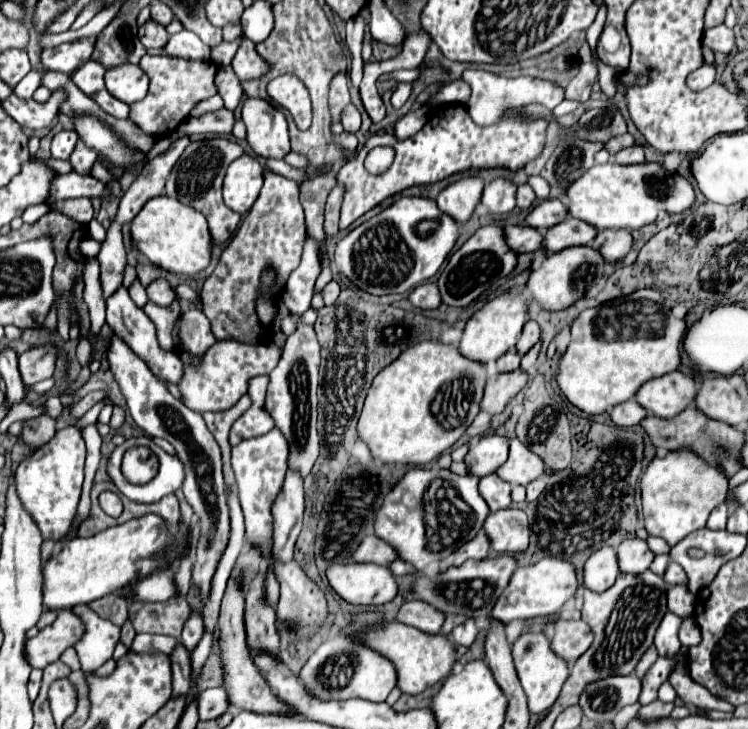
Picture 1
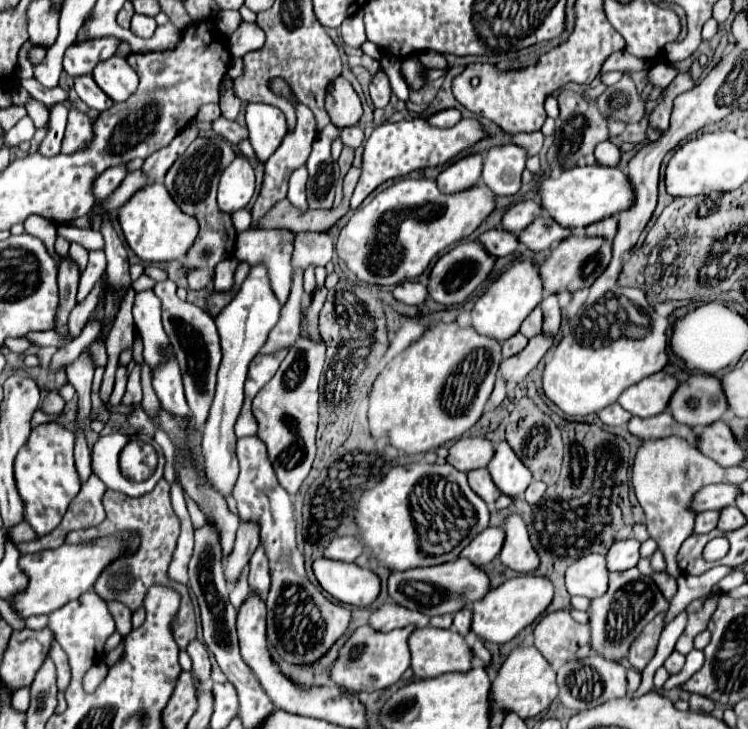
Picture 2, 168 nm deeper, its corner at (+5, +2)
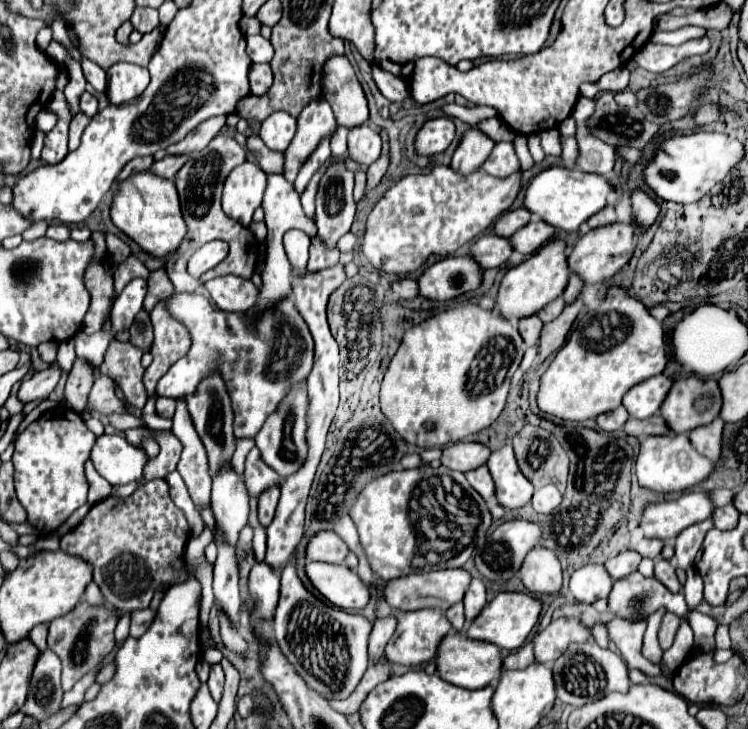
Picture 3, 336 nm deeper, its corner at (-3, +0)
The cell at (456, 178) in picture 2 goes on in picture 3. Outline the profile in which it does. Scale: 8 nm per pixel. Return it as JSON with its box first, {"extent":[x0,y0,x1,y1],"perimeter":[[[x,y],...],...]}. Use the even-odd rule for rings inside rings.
{"extent":[451,128,495,174],"perimeter":[[[477,128],[465,130],[459,140],[459,146],[453,154],[451,168],[461,174],[469,174],[473,170],[479,170],[479,166],[491,154],[493,146],[495,146],[495,142],[487,134],[483,134],[481,130],[477,130]]]}

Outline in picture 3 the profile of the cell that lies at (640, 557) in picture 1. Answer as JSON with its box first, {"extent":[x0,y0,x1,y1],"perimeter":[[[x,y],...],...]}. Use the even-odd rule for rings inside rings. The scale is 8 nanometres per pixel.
{"extent":[603,550,641,580],"perimeter":[[[625,550],[625,552],[617,554],[615,558],[607,560],[603,566],[605,566],[605,570],[609,572],[609,576],[611,576],[613,580],[619,580],[619,578],[623,578],[623,576],[635,572],[637,566],[639,566],[639,562],[641,562],[641,556],[639,556],[637,552]]]}

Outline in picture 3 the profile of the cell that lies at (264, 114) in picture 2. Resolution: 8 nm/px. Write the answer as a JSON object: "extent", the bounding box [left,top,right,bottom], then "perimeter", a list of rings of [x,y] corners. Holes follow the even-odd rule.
{"extent":[259,112,297,152],"perimeter":[[[275,112],[267,120],[263,120],[259,136],[269,150],[283,152],[291,144],[293,136],[295,136],[295,128],[297,128],[297,124],[291,114]]]}

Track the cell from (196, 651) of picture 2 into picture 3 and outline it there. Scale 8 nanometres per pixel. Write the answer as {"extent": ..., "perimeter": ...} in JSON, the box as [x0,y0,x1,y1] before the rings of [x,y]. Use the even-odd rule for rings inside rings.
{"extent":[207,664,225,702],"perimeter":[[[219,664],[211,666],[211,676],[209,676],[207,686],[209,686],[209,692],[211,692],[211,696],[213,696],[215,702],[221,700],[221,694],[223,694],[223,682],[225,682],[225,678],[223,678],[223,670],[221,670],[221,666],[219,666]]]}

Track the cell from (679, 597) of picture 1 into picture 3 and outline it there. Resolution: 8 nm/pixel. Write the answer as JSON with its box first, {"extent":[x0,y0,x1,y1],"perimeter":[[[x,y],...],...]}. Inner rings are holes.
{"extent":[655,558,681,592],"perimeter":[[[663,558],[655,560],[655,578],[661,580],[671,592],[679,592],[681,590],[681,584],[677,580],[675,566],[671,564],[671,560],[663,560]]]}

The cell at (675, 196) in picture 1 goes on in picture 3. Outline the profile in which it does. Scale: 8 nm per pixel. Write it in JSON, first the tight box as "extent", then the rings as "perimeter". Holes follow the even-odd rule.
{"extent":[523,166,611,232],"perimeter":[[[551,166],[543,172],[539,172],[527,192],[525,192],[525,202],[523,206],[539,216],[543,222],[549,222],[553,228],[565,230],[565,232],[577,232],[579,226],[593,214],[597,214],[605,204],[607,204],[607,196],[611,192],[611,184],[601,178],[599,174],[587,174],[581,170],[569,170],[563,166]]]}

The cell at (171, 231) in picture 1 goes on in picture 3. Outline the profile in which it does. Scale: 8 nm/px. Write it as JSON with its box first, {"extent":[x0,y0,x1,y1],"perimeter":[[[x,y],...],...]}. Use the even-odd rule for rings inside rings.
{"extent":[111,170,187,258],"perimeter":[[[149,170],[137,172],[137,174],[129,176],[127,180],[121,180],[119,184],[115,184],[111,220],[121,232],[125,232],[143,250],[147,250],[149,254],[153,254],[157,258],[173,254],[187,234],[187,226],[181,216],[175,182],[165,180]]]}

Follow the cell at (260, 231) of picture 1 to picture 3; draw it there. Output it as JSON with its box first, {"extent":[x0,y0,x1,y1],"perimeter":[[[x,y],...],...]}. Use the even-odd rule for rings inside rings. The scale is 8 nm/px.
{"extent":[285,98,337,182],"perimeter":[[[325,98],[311,100],[297,118],[297,134],[289,148],[285,150],[285,178],[295,182],[299,168],[309,158],[309,154],[317,148],[325,134],[333,134],[337,128],[333,110]]]}

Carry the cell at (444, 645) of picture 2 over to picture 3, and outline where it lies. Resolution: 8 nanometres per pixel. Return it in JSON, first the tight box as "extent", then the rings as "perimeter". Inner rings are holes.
{"extent":[435,632,503,690],"perimeter":[[[451,632],[439,644],[439,652],[437,652],[435,662],[437,662],[437,674],[443,680],[457,684],[461,688],[479,690],[479,688],[489,686],[493,680],[501,678],[503,658],[501,658],[501,650],[497,646],[493,646],[491,642],[477,642],[477,640],[463,636],[461,632]]]}

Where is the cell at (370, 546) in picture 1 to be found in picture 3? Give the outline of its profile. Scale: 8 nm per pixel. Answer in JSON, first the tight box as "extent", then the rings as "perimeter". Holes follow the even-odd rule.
{"extent":[305,532,349,564],"perimeter":[[[317,532],[307,544],[305,558],[317,560],[317,562],[331,562],[331,564],[341,564],[345,556],[349,554],[347,544],[335,534],[335,532]]]}

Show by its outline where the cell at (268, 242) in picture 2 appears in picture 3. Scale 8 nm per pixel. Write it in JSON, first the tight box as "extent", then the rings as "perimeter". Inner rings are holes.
{"extent":[283,230,311,274],"perimeter":[[[289,230],[283,236],[283,246],[287,252],[287,258],[293,266],[293,272],[305,274],[305,264],[309,258],[309,242],[311,238],[303,230]]]}

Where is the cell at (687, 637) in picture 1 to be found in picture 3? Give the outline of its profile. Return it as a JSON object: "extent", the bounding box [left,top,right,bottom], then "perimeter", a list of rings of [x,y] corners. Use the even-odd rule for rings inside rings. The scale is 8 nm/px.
{"extent":[715,622,731,650],"perimeter":[[[725,622],[719,624],[719,630],[715,632],[715,640],[717,640],[717,648],[725,648],[729,650],[731,648],[731,638],[729,638],[729,628]]]}

